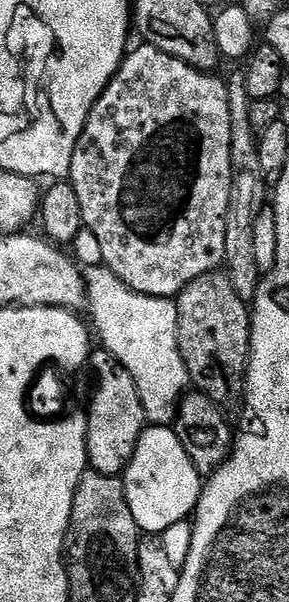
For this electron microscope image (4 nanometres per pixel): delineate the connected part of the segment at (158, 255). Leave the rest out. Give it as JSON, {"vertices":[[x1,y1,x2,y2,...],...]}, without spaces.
{"vertices":[[145,43,139,44,139,46,139,49,131,48,127,52,126,56,122,59,122,66,116,71,116,75,110,80,108,87,100,95,100,99,96,99,96,103,88,115,88,123,84,123,84,131,72,151,72,163,70,164,68,180,71,187,76,191,76,196,80,199,83,226,90,229,92,235,96,235,96,239,100,242,100,248,102,248,104,254,102,265,107,269,111,269,132,291,143,293,144,295,152,295,153,297,174,299,177,298,179,293,184,291,184,287,188,287,188,283,192,283,192,279,200,279,200,275,208,275,215,272,226,259,224,255,224,231,226,230,226,220,228,219,228,199,232,195,232,115,228,115,228,84,225,80,221,81,220,78,214,77,218,75,215,75,213,72,192,67,188,63,184,63,180,59,176,59,172,55,160,51,156,47]]}

